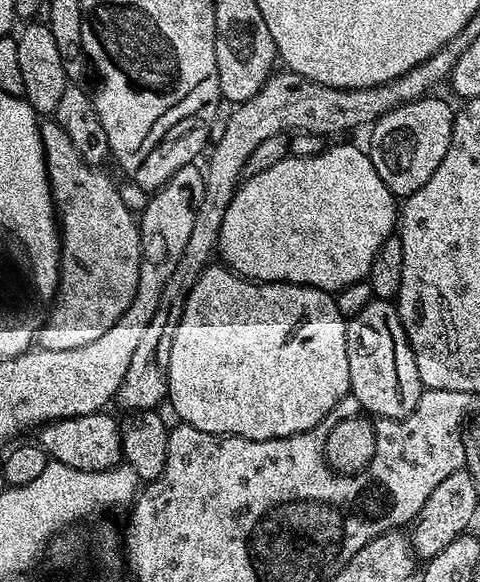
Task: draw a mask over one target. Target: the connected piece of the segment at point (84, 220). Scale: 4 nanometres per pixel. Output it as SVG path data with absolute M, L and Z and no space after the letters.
M56 119L40 121L41 141L45 165L49 175L49 189L53 191L53 206L59 221L61 234L61 280L57 284L57 294L48 309L49 317L45 325L36 333L36 343L43 350L76 350L103 338L131 306L135 290L139 286L139 266L141 265L141 230L138 217L119 198L115 180L96 164L88 164L75 150L75 142L67 138L67 130L57 124Z

